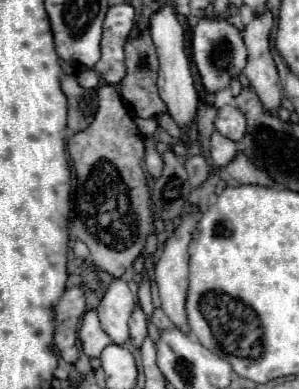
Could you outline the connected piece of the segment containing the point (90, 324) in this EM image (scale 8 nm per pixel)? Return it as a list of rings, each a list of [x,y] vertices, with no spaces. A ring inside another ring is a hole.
[[[87,311],[83,315],[83,325],[81,325],[81,331],[79,331],[79,339],[81,339],[83,353],[89,359],[99,357],[101,351],[111,343],[111,339],[105,335],[105,331],[101,331],[101,325],[99,325],[99,319],[97,319],[95,311]]]

